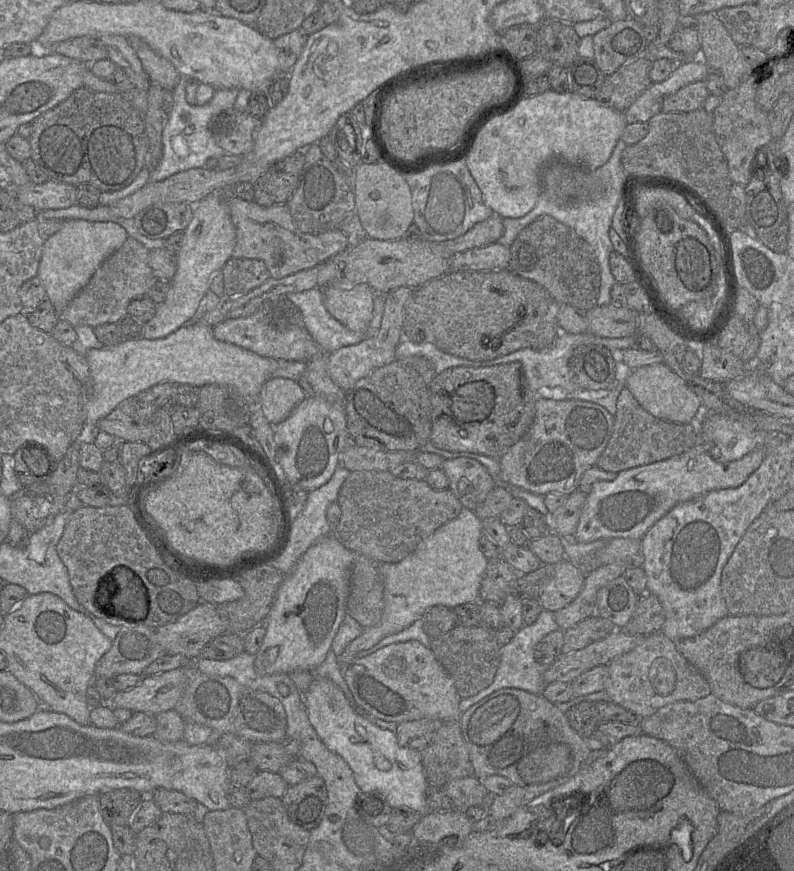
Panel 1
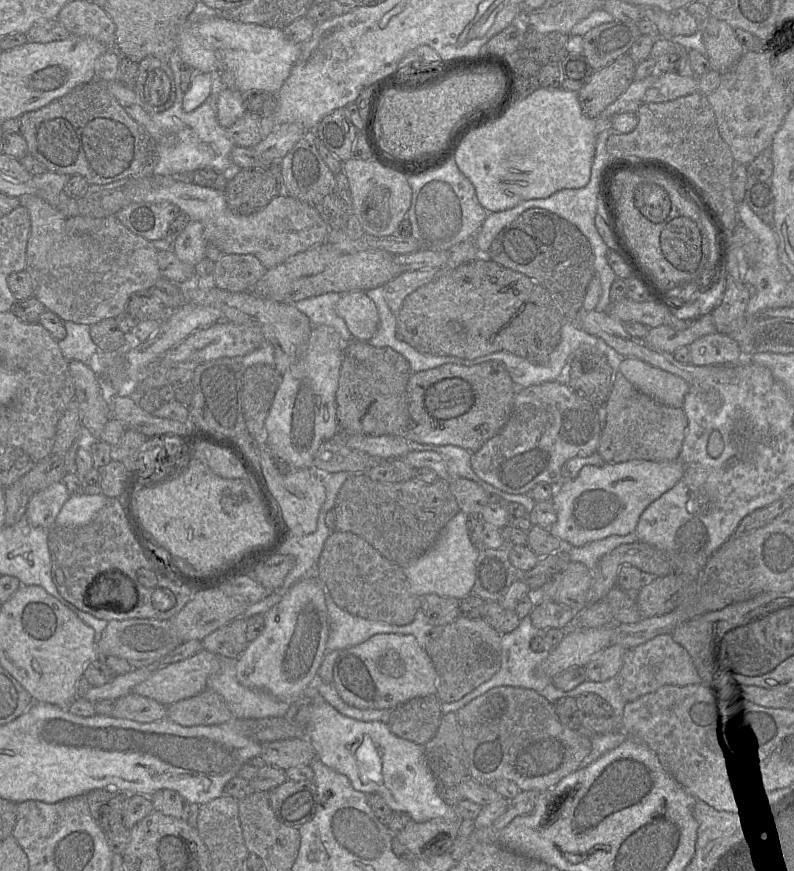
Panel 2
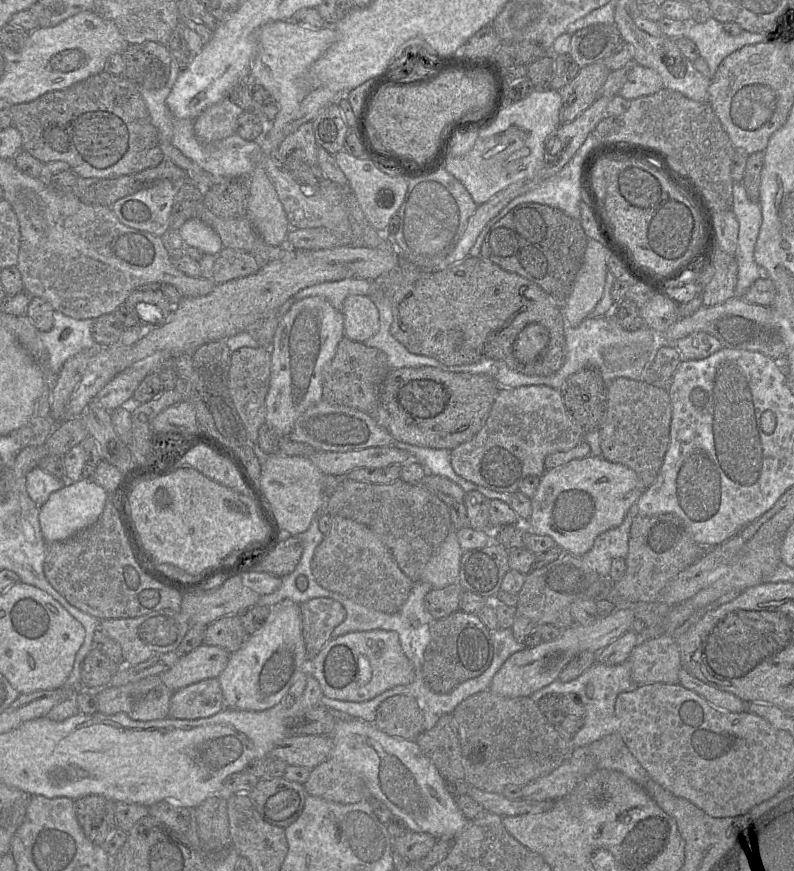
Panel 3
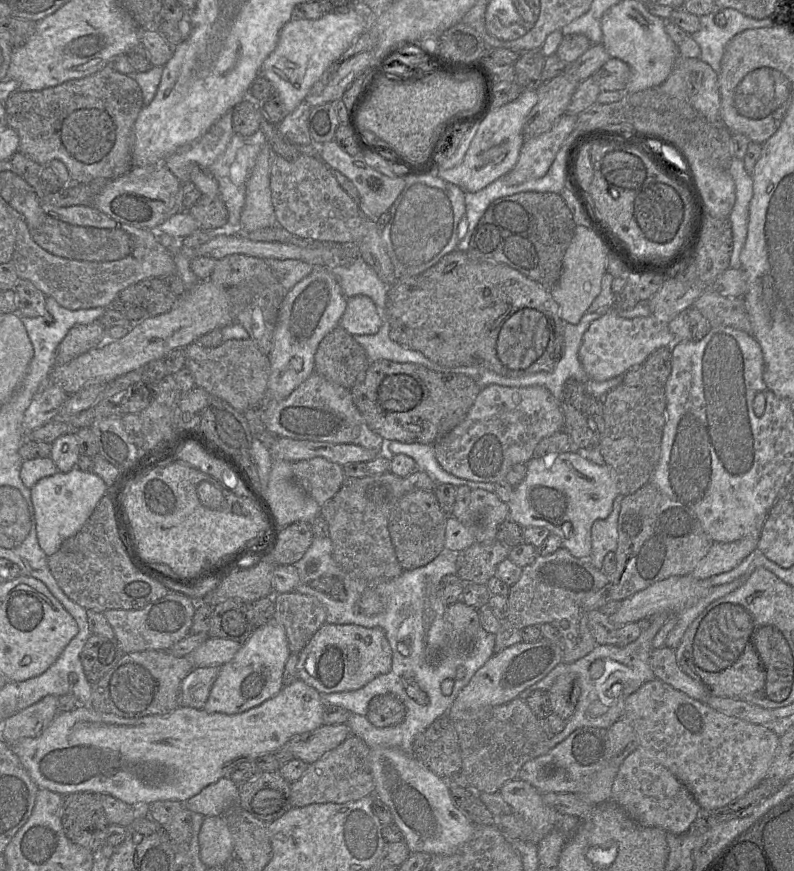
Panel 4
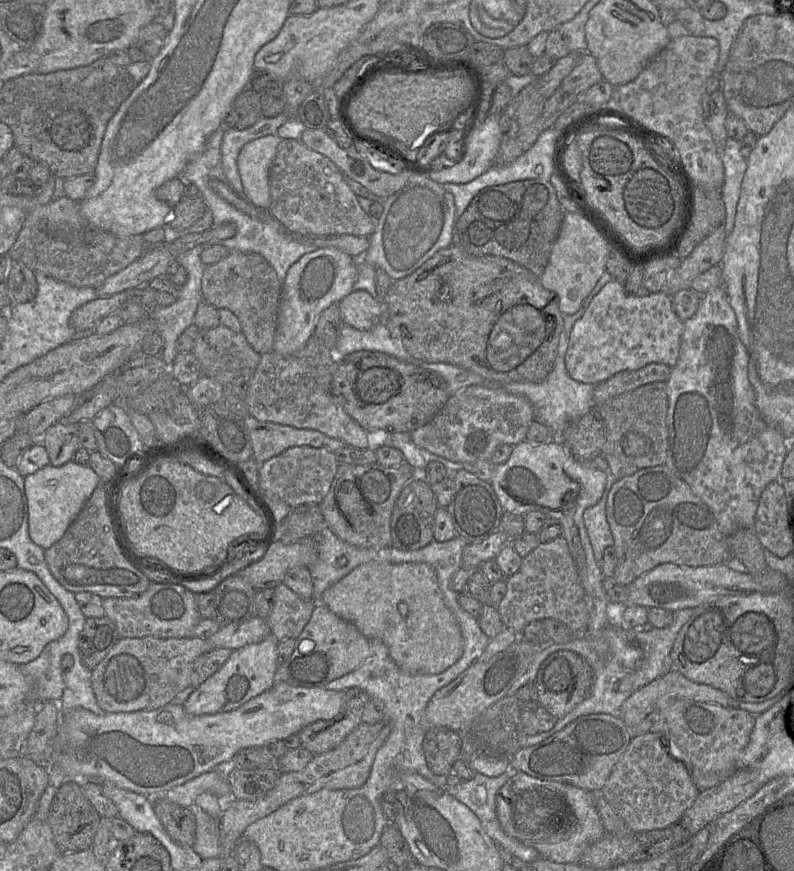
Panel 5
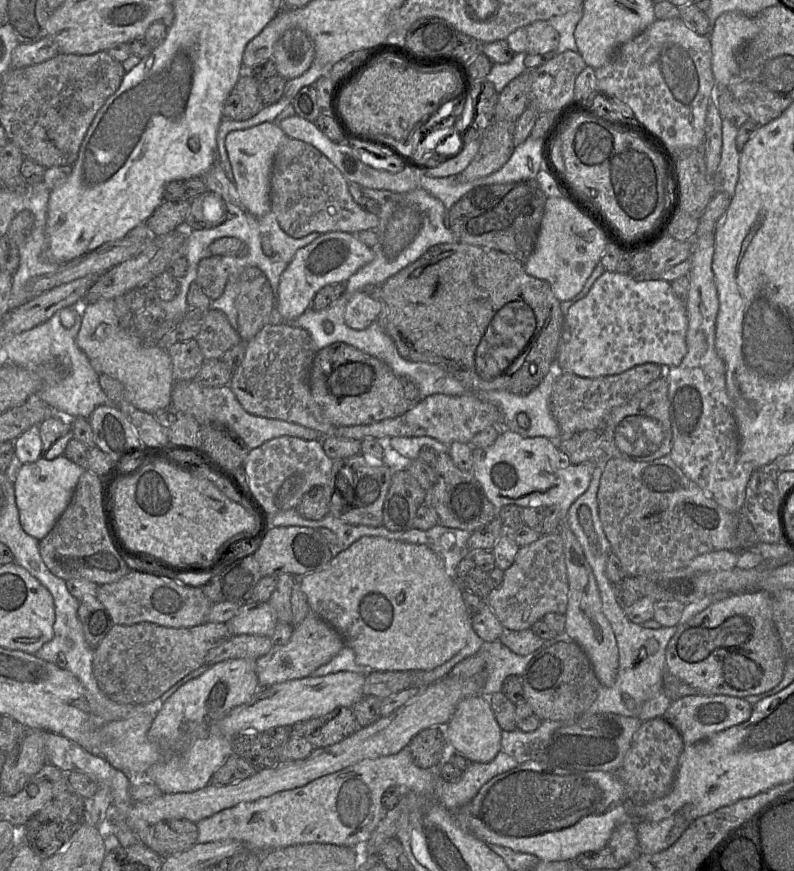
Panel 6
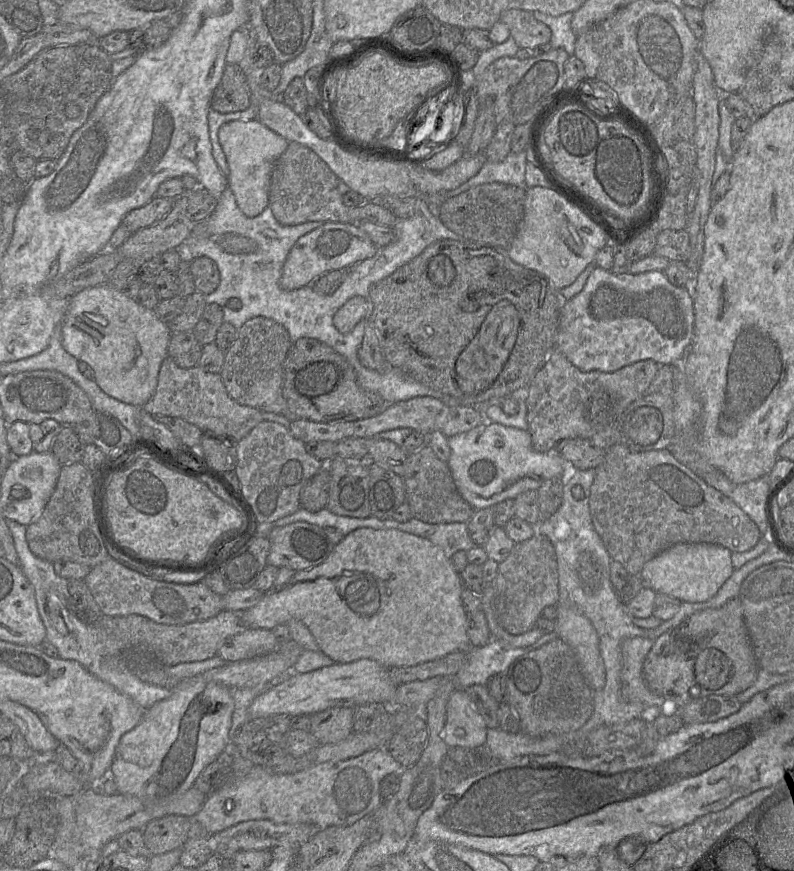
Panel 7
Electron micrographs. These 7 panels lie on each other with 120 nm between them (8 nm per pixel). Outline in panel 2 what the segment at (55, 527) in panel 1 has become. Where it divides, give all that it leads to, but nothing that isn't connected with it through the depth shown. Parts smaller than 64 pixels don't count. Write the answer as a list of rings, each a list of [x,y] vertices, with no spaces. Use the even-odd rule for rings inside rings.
[[[62,481],[51,484],[31,495],[26,519],[34,527],[50,529],[55,525],[56,518],[69,497],[70,493]]]

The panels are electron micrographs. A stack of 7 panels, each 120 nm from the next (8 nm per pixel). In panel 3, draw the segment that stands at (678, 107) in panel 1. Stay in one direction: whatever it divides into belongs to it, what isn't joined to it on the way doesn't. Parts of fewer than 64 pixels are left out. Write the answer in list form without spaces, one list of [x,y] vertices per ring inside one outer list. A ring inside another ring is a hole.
[[[632,63],[626,82],[619,90],[619,96],[633,100],[654,94],[664,88],[661,77],[652,69]]]

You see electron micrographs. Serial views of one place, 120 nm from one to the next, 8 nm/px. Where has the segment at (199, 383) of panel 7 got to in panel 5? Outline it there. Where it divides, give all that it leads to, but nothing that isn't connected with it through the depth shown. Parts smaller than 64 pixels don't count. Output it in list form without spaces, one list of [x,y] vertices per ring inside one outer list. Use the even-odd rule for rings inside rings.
[[[247,415],[243,422],[252,443],[252,459],[257,463],[263,463],[290,447],[311,446],[336,452],[346,445],[317,430],[297,429],[272,422],[262,422],[251,415]]]

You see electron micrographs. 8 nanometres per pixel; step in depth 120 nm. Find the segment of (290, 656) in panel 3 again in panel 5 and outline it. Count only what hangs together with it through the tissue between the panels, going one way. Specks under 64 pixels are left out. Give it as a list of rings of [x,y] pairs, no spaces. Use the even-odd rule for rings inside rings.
[[[272,634],[261,642],[234,650],[224,665],[184,700],[183,707],[191,715],[210,715],[237,709],[251,698],[270,689],[278,668],[277,640]]]

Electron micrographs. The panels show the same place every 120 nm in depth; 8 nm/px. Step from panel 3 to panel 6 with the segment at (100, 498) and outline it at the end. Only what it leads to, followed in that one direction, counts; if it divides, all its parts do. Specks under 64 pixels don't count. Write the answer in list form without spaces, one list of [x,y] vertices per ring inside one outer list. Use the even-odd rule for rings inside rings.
[[[64,455],[58,456],[53,460],[46,460],[41,457],[33,463],[20,465],[14,481],[14,490],[20,525],[26,534],[37,541],[42,540],[49,534],[71,502],[79,478],[84,471],[85,468],[73,463]]]

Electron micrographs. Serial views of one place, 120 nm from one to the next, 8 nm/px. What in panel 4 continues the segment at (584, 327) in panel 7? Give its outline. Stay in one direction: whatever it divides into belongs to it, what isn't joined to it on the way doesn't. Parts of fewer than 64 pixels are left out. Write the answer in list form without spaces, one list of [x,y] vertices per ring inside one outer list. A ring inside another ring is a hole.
[[[609,308],[590,324],[583,335],[579,360],[586,374],[590,380],[607,381],[643,364],[656,350],[671,347],[675,338],[668,324],[653,315],[624,318],[615,309]]]

